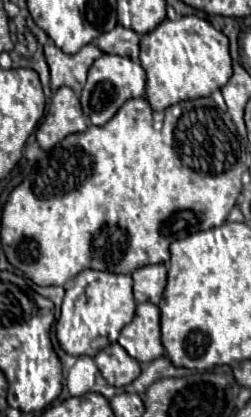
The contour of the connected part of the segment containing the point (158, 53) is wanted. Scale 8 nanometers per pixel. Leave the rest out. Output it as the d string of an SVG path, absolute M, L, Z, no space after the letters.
M197 16L163 20L153 32L145 34L141 38L141 66L147 72L147 102L155 112L183 100L211 96L227 84L233 72L227 36Z

